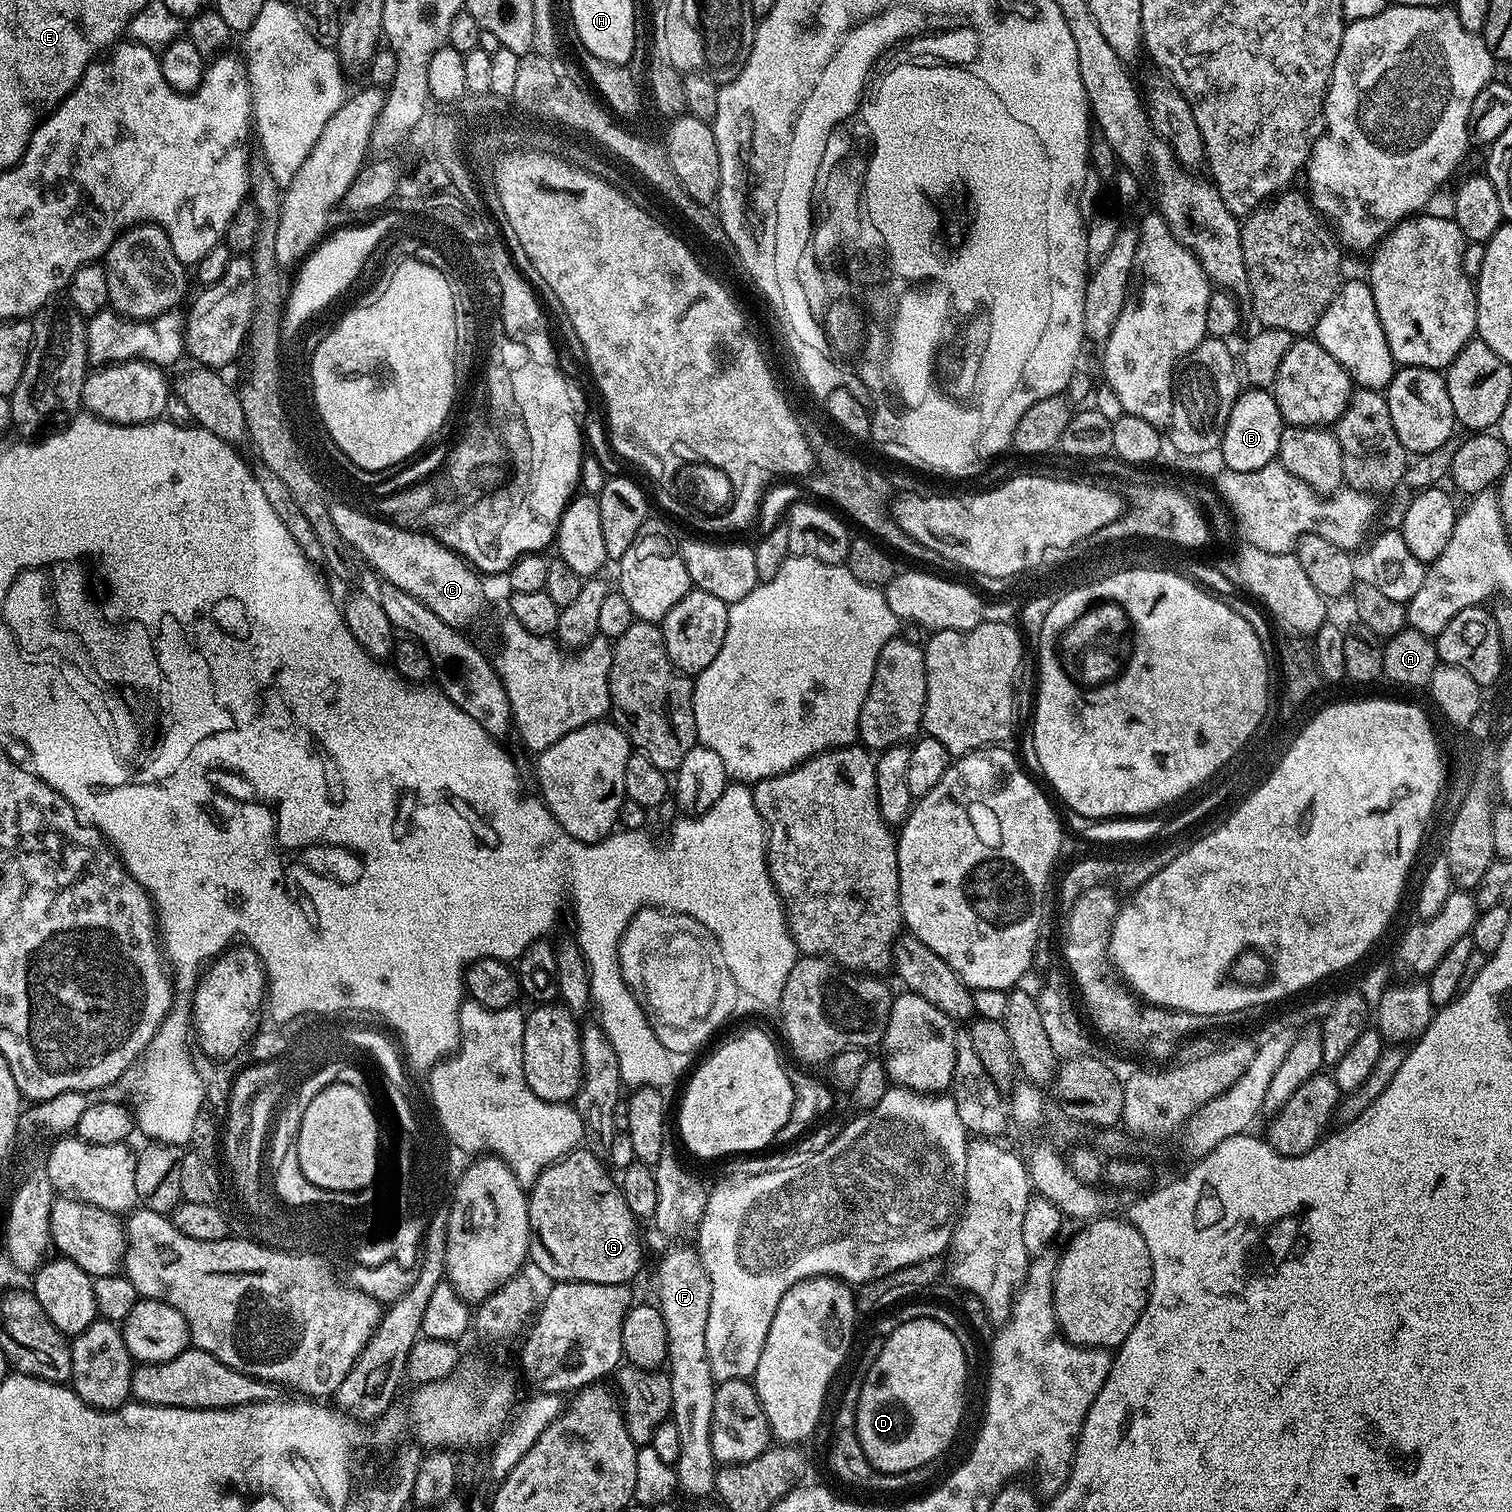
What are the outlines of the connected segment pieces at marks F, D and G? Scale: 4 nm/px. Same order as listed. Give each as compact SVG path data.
M680 1248L668 1252L660 1264L660 1300L658 1307L668 1327L668 1359L666 1371L672 1387L672 1414L682 1438L682 1454L678 1454L676 1463L676 1483L679 1491L689 1492L692 1498L704 1498L716 1487L717 1463L712 1449L712 1411L717 1381L712 1379L708 1351L706 1350L706 1322L710 1316L710 1278L704 1269L704 1263L695 1251Z
M930 1318L904 1321L883 1337L881 1354L862 1380L861 1397L855 1410L855 1430L866 1458L879 1472L903 1474L931 1465L936 1452L947 1444L957 1420L964 1420L964 1387L968 1384L970 1367L962 1345L954 1334L944 1331L941 1323L931 1324Z
M584 1146L577 1147L571 1152L567 1152L565 1156L561 1156L546 1170L542 1170L540 1177L531 1185L530 1191L527 1193L528 1197L528 1230L531 1239L535 1241L530 1248L531 1263L541 1267L542 1270L549 1275L549 1278L554 1282L567 1282L573 1280L574 1282L594 1282L595 1284L628 1284L640 1272L640 1232L638 1221L633 1216L630 1206L626 1206L626 1198L624 1193L620 1190L620 1185L614 1179L613 1173L606 1167L605 1161L596 1157L593 1153L588 1152Z

